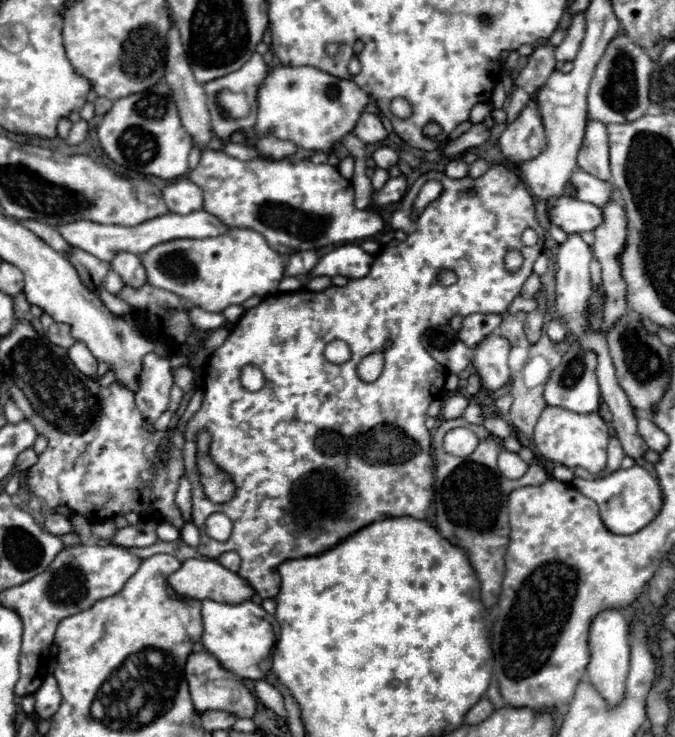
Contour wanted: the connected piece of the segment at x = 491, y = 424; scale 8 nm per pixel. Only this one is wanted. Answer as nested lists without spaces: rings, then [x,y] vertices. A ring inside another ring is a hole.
[[[488,418],[488,420],[484,420],[484,426],[500,438],[508,438],[512,434],[512,428],[504,418]]]

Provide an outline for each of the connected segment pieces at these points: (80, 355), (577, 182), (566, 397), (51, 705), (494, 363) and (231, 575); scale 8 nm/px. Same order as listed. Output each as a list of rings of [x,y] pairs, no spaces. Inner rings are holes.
[[[76,342],[70,350],[68,350],[70,360],[74,362],[74,366],[84,372],[86,376],[96,376],[96,368],[98,368],[98,360],[92,356],[92,352],[88,350],[88,346],[84,342]]]
[[[574,170],[570,184],[576,188],[576,196],[584,202],[604,206],[608,200],[616,200],[616,188],[610,182],[600,180],[584,170]]]
[[[572,344],[570,350],[562,356],[560,366],[552,372],[546,390],[544,400],[550,406],[562,406],[578,414],[598,412],[600,406],[600,386],[596,380],[596,354],[584,350],[580,344]]]
[[[48,674],[44,678],[44,684],[36,690],[34,698],[36,698],[36,706],[34,706],[36,708],[36,716],[40,720],[50,720],[56,714],[56,708],[60,708],[60,702],[62,702],[58,684],[56,684],[52,674]]]
[[[488,334],[484,340],[476,344],[472,366],[476,368],[488,390],[498,390],[510,380],[510,368],[508,368],[510,348],[512,344],[498,334]]]
[[[192,558],[192,560],[182,562],[182,568],[178,572],[174,572],[168,578],[168,582],[180,596],[186,596],[192,600],[212,598],[212,600],[224,602],[224,604],[242,604],[256,594],[254,588],[244,578],[240,578],[236,572],[230,572],[228,568],[224,568],[222,564],[218,564],[216,560],[210,560],[210,558]]]

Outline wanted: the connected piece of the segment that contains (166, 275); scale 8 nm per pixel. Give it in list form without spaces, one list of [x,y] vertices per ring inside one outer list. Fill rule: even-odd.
[[[230,228],[226,234],[204,240],[168,240],[144,252],[140,260],[144,260],[148,284],[180,296],[186,306],[198,306],[208,312],[222,312],[224,308],[242,304],[252,296],[272,296],[278,292],[278,284],[284,278],[284,258],[252,228]]]

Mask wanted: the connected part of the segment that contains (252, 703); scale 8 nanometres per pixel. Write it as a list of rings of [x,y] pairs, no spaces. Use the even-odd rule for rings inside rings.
[[[206,650],[188,656],[186,680],[190,686],[190,696],[192,696],[194,708],[200,714],[206,710],[222,710],[222,712],[232,712],[236,718],[252,718],[256,712],[256,698],[250,694],[250,690],[244,686],[244,682],[236,674],[224,670],[218,664],[218,660],[212,654],[208,654]]]

